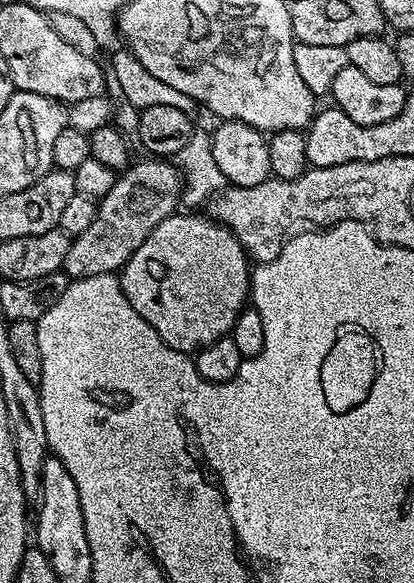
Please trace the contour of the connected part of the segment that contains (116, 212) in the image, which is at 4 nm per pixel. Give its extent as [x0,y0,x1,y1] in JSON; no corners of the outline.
[63,159,182,279]

